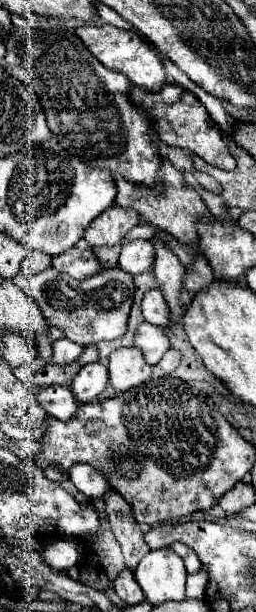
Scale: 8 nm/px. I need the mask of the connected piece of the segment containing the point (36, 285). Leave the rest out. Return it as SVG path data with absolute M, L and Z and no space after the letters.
M121 267L103 269L87 279L73 279L65 273L45 269L27 281L27 287L23 291L39 305L49 325L63 329L67 339L79 345L91 345L125 335L129 311L133 305L135 283L133 277Z

